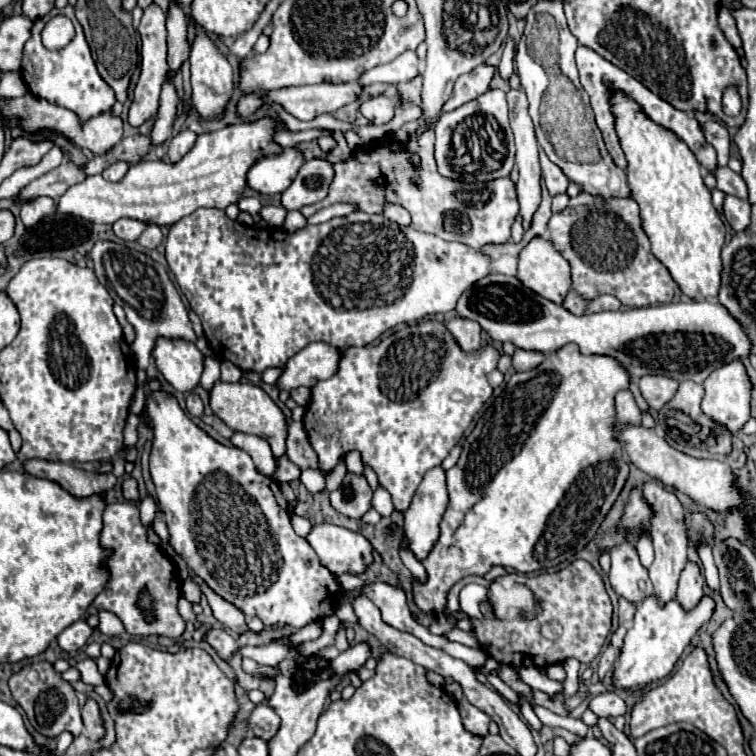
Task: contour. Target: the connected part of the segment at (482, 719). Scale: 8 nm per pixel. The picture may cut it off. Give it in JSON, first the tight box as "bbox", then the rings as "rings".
{"bbox":[462,702,490,738],"rings":[[[462,702],[462,708],[464,708],[464,714],[462,716],[462,724],[464,728],[474,734],[474,736],[480,736],[484,738],[488,734],[488,722],[490,722],[490,716],[486,716],[484,712],[478,712],[478,708],[474,708],[472,704],[468,702]]]}

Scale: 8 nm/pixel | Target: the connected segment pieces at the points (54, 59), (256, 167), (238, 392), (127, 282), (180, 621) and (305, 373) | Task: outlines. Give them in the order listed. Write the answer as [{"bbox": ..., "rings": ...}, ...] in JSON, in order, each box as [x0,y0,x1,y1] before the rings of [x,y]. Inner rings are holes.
[{"bbox":[20,6,116,120],"rings":[[[66,6],[62,10],[54,8],[52,12],[48,12],[46,16],[38,18],[34,22],[32,36],[30,36],[30,40],[24,46],[24,58],[22,58],[20,74],[22,74],[28,90],[34,96],[44,98],[44,100],[48,100],[52,104],[58,104],[58,106],[64,106],[64,108],[76,112],[80,120],[88,120],[90,116],[98,116],[102,112],[110,112],[114,102],[116,102],[114,100],[114,92],[110,92],[110,86],[102,80],[102,76],[96,70],[96,64],[94,64],[94,60],[90,56],[90,48],[88,48],[88,42],[84,38],[82,26],[80,26],[80,22],[74,16],[74,8],[72,6]],[[58,14],[64,14],[64,16],[68,16],[72,20],[72,24],[76,26],[76,36],[74,36],[74,40],[66,48],[62,48],[58,52],[50,52],[50,50],[46,50],[42,46],[40,32],[42,32],[44,24],[50,18],[58,16]]]},{"bbox":[246,148,304,194],"rings":[[[284,148],[280,154],[258,158],[246,174],[246,184],[260,194],[280,194],[292,184],[302,164],[304,154],[298,148]]]},{"bbox":[210,382,288,456],"rings":[[[218,382],[214,386],[214,392],[210,392],[210,406],[212,412],[226,422],[232,430],[244,432],[244,434],[256,434],[262,440],[266,440],[274,452],[274,456],[284,456],[286,452],[286,436],[288,436],[288,424],[282,408],[260,388],[254,384],[226,384]]]},{"bbox":[90,240,196,370],"rings":[[[98,240],[90,256],[100,284],[110,292],[114,302],[124,308],[128,322],[134,326],[136,338],[132,342],[132,354],[140,370],[148,368],[150,354],[158,338],[170,338],[170,340],[180,338],[186,342],[196,342],[188,310],[162,264],[154,262],[150,256],[142,252],[126,248],[124,244],[108,240]]]},{"bbox":[94,502,186,638],"rings":[[[132,502],[108,504],[104,510],[102,546],[112,548],[114,556],[108,560],[110,580],[96,596],[94,606],[116,614],[130,636],[166,636],[180,638],[186,630],[186,620],[178,614],[180,578],[176,578],[174,562],[162,552],[158,544],[148,540],[148,526],[140,522],[138,506]],[[146,592],[148,606],[140,608],[140,596]]]},{"bbox":[278,342,342,390],"rings":[[[326,342],[308,344],[290,364],[286,364],[282,380],[278,386],[282,390],[294,390],[298,386],[314,386],[320,380],[326,380],[338,372],[338,362],[342,358],[342,348],[336,348]]]}]

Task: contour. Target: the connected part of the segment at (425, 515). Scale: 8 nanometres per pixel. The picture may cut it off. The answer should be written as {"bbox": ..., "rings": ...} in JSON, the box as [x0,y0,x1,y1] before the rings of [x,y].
{"bbox":[404,466,448,560],"rings":[[[438,466],[438,468],[432,468],[430,472],[426,472],[422,484],[418,486],[408,510],[404,512],[404,540],[408,542],[408,548],[410,552],[418,558],[418,560],[424,560],[430,550],[434,548],[434,544],[438,542],[438,536],[440,536],[440,520],[442,520],[442,514],[448,506],[448,492],[446,492],[446,472]]]}

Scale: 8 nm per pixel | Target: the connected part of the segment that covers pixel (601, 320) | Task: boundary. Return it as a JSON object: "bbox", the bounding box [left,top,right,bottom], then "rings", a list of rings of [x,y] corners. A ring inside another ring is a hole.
{"bbox":[456,274,750,384],"rings":[[[490,274],[460,296],[456,312],[458,316],[476,320],[492,340],[512,342],[516,348],[546,354],[574,342],[582,354],[610,354],[620,360],[632,378],[660,374],[678,382],[694,380],[702,384],[714,368],[750,354],[750,340],[746,340],[738,322],[718,302],[690,300],[574,316],[560,304],[554,304],[526,288],[518,278]]]}

